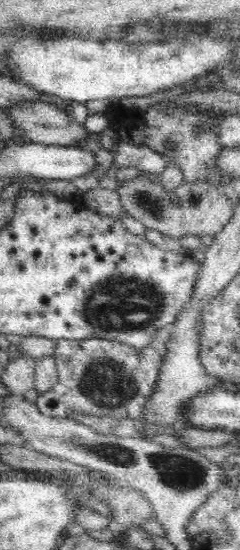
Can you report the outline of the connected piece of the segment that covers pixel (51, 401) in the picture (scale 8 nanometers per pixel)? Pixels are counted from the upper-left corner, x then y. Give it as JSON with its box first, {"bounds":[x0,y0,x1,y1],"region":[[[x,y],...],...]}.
{"bounds":[35,324,172,422],"region":[[[172,324],[158,329],[152,343],[144,349],[99,337],[56,340],[53,356],[58,379],[48,393],[37,397],[35,404],[39,412],[48,417],[67,418],[76,411],[92,417],[128,417],[138,422],[148,399],[157,388],[158,369],[162,365],[162,359],[166,357],[166,343],[170,341],[172,333]]]}

